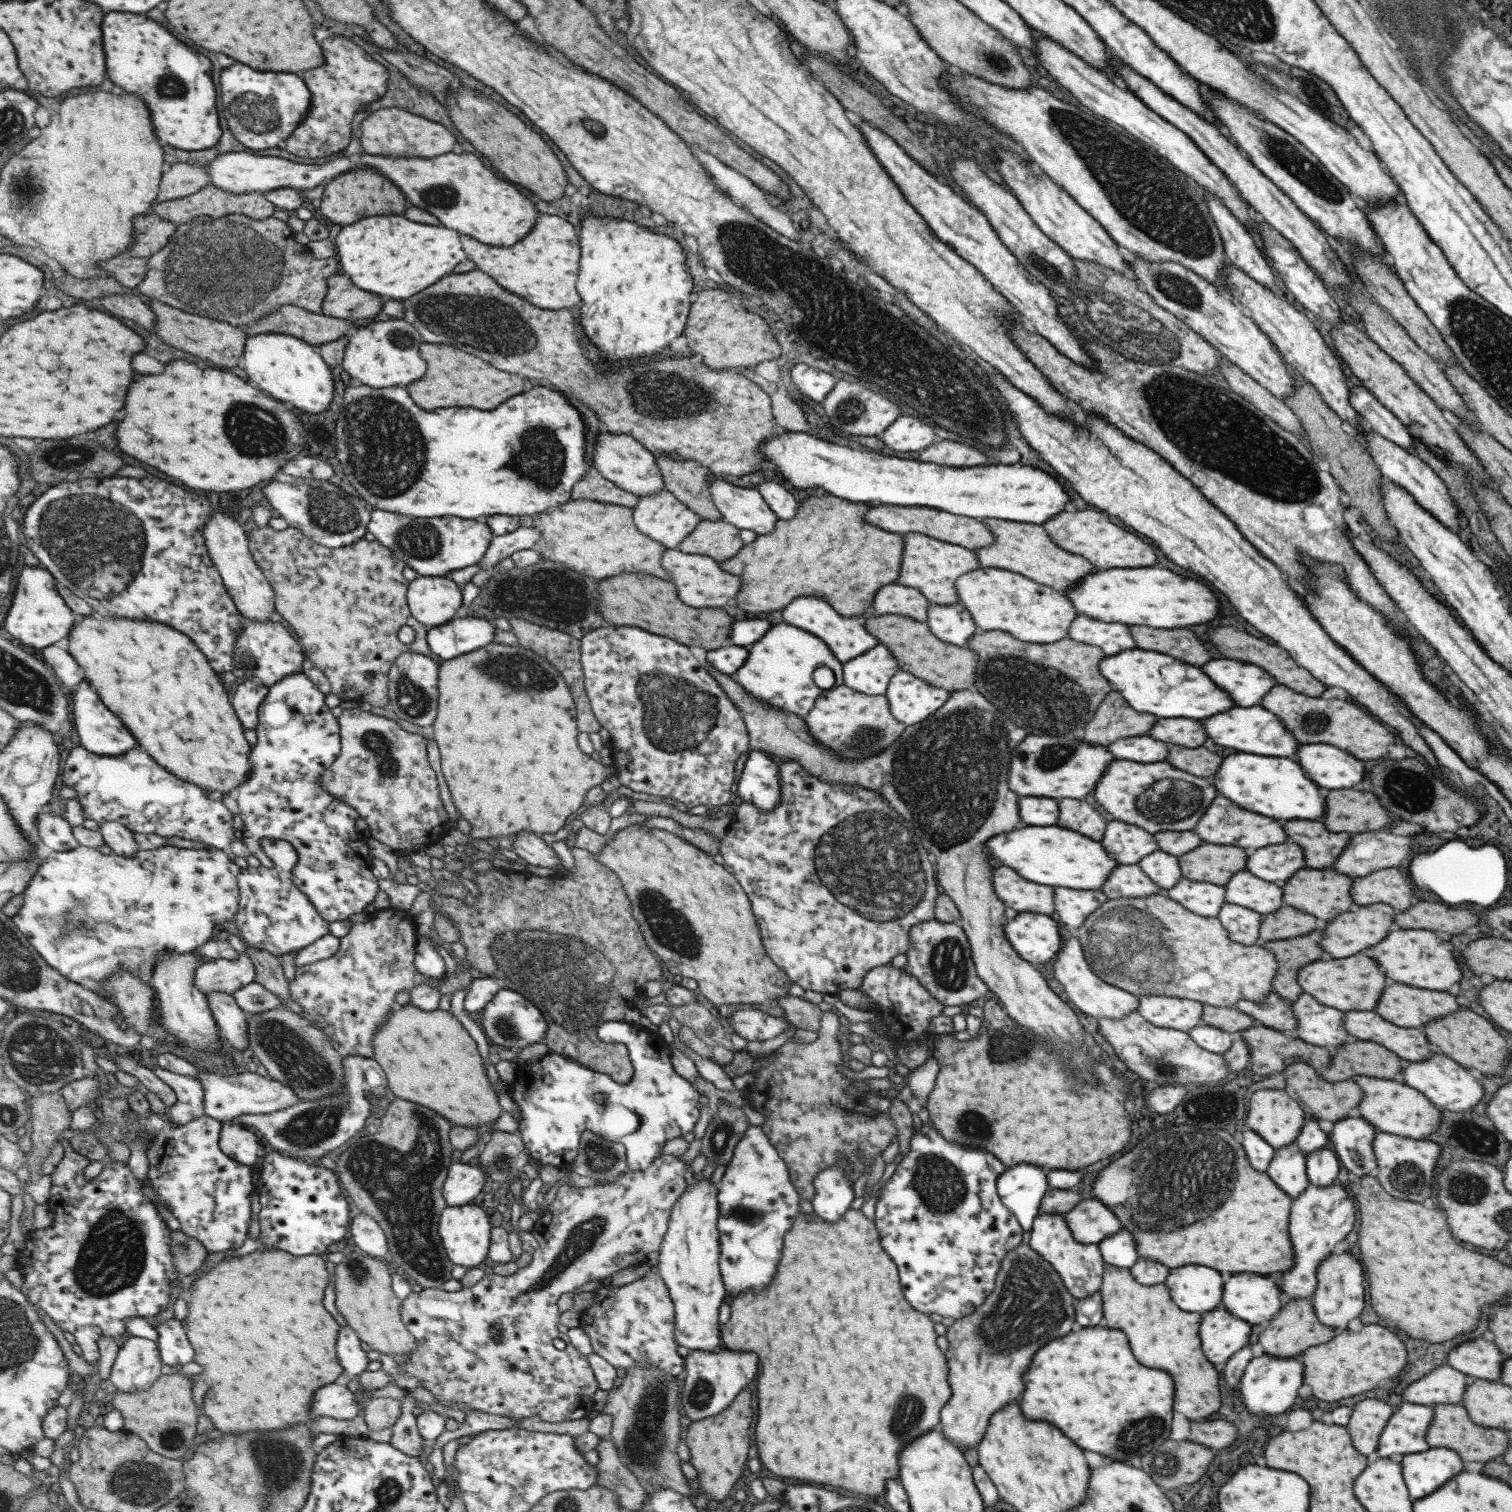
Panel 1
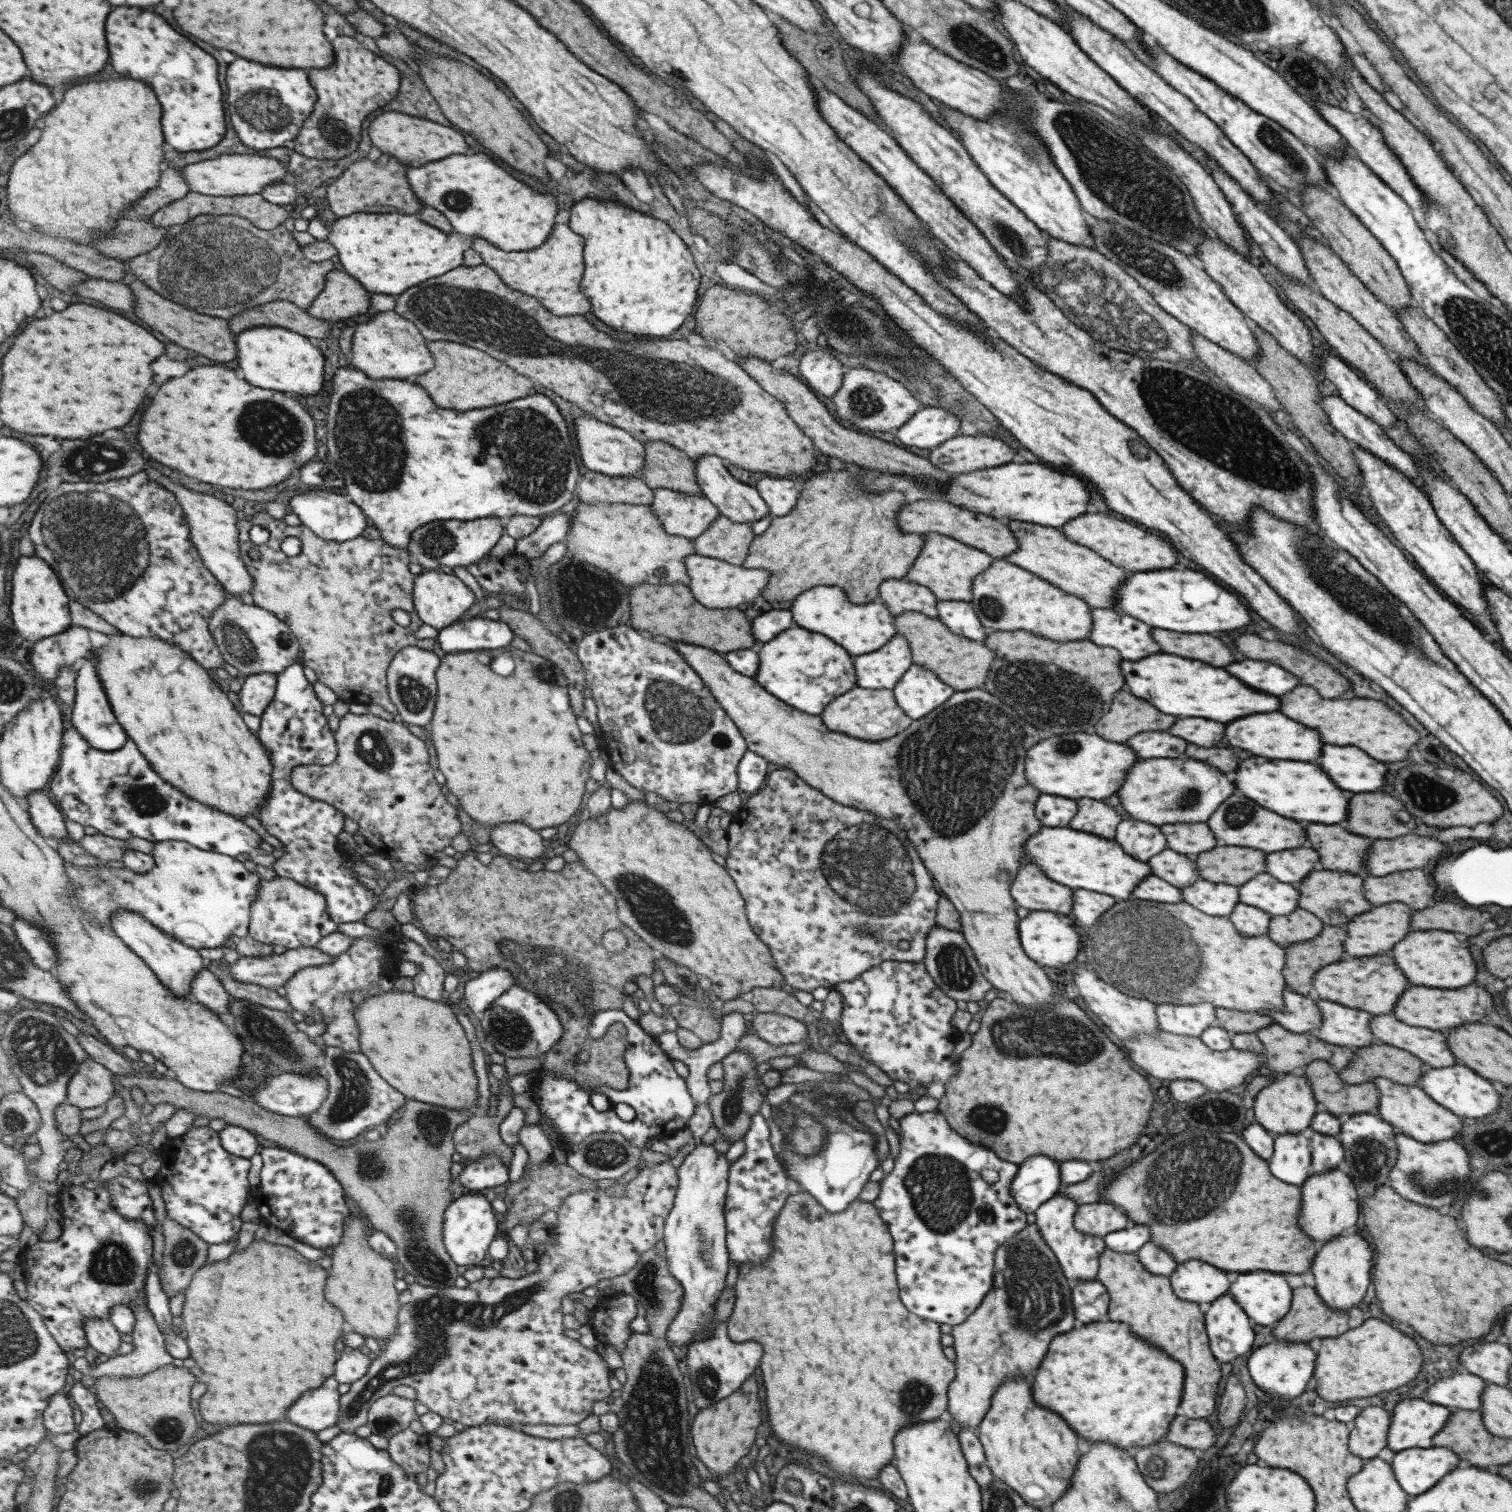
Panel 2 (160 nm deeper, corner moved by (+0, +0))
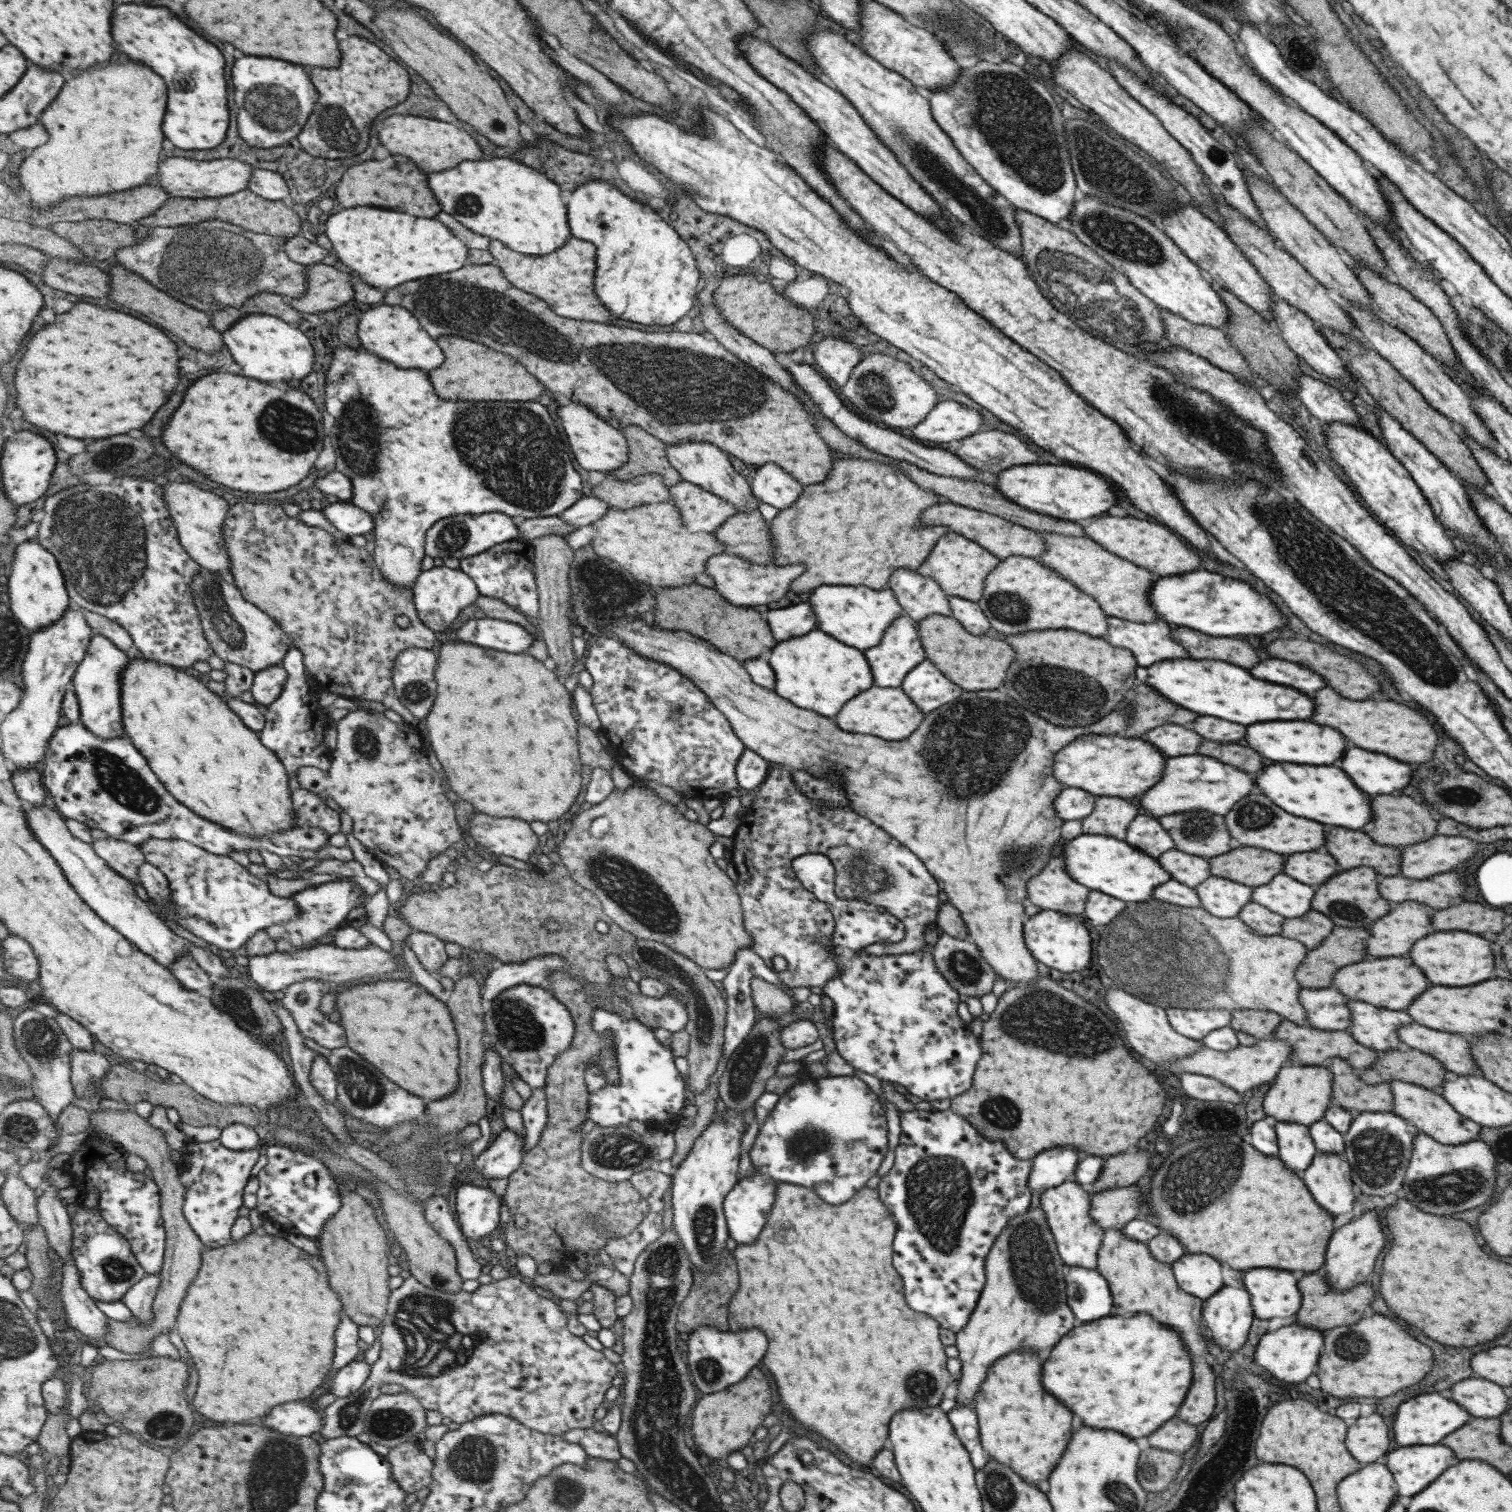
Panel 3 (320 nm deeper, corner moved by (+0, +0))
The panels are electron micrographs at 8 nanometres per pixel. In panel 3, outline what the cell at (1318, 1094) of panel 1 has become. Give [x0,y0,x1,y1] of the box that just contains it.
[1323,1058,1393,1114]

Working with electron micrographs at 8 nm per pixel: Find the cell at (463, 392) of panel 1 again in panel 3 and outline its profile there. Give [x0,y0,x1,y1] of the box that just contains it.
[431,336,545,402]

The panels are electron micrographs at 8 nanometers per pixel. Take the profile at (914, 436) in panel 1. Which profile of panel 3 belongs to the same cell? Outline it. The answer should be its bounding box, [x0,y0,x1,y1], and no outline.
[912,400,983,443]

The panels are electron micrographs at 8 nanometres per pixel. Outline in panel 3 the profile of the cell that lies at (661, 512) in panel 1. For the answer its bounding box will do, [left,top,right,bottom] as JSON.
[670,481,736,533]

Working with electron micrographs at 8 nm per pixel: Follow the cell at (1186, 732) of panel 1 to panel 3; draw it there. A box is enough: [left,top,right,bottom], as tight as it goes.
[1191,716,1245,742]

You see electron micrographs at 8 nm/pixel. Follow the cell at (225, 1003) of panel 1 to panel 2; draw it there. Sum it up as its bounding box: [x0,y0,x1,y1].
[192,969,233,1014]

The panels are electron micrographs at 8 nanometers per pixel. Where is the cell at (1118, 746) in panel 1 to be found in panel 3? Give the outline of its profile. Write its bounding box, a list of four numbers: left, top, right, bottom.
[1143,724,1201,756]

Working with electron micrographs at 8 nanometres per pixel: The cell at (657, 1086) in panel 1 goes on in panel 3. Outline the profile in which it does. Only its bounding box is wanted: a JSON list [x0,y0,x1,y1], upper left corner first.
[588,1008,691,1130]

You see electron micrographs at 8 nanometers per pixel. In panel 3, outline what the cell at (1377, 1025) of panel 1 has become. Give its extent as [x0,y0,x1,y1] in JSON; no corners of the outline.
[1397,1022,1478,1075]

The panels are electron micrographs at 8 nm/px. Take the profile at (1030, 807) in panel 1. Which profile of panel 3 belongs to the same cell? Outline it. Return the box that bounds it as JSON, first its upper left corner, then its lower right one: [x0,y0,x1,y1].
[1053,788,1094,822]

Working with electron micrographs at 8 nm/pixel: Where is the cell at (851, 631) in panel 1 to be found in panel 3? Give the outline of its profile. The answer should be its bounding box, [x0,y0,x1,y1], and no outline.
[807,585,905,651]

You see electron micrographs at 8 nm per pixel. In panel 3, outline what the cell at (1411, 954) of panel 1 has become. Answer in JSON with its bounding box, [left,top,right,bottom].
[1409,932,1493,986]

